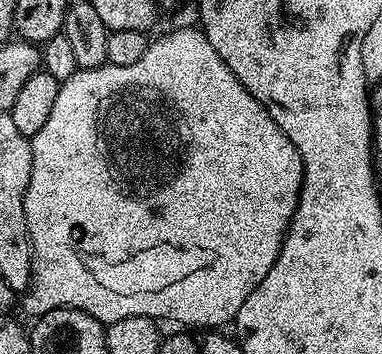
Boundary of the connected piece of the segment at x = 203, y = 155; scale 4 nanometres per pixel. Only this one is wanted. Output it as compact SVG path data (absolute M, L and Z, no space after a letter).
M181 27L178 31L169 31L158 39L154 38L147 53L143 53L135 65L106 63L104 67L86 71L79 69L61 83L55 105L47 121L43 121L43 129L31 137L33 164L25 194L25 216L29 244L33 250L33 281L24 296L25 311L30 317L56 307L70 307L91 313L91 317L106 325L123 321L123 317L147 317L158 321L174 319L185 329L221 329L224 323L232 324L236 320L239 309L243 309L243 301L247 301L247 297L255 293L255 285L271 273L301 196L305 180L303 161L287 133L275 125L265 106L247 93L239 77L227 69L223 57L215 53L204 31L193 27Z

